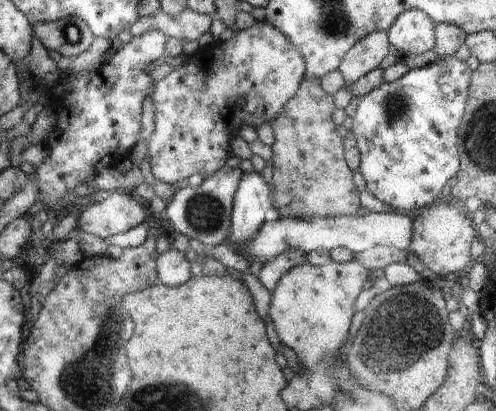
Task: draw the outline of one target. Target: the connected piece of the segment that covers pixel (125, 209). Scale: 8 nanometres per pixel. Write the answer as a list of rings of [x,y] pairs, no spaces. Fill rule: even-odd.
[[[113,191],[102,202],[79,211],[78,226],[82,232],[108,238],[112,234],[126,233],[144,222],[144,218],[144,208],[132,198],[131,192]]]

